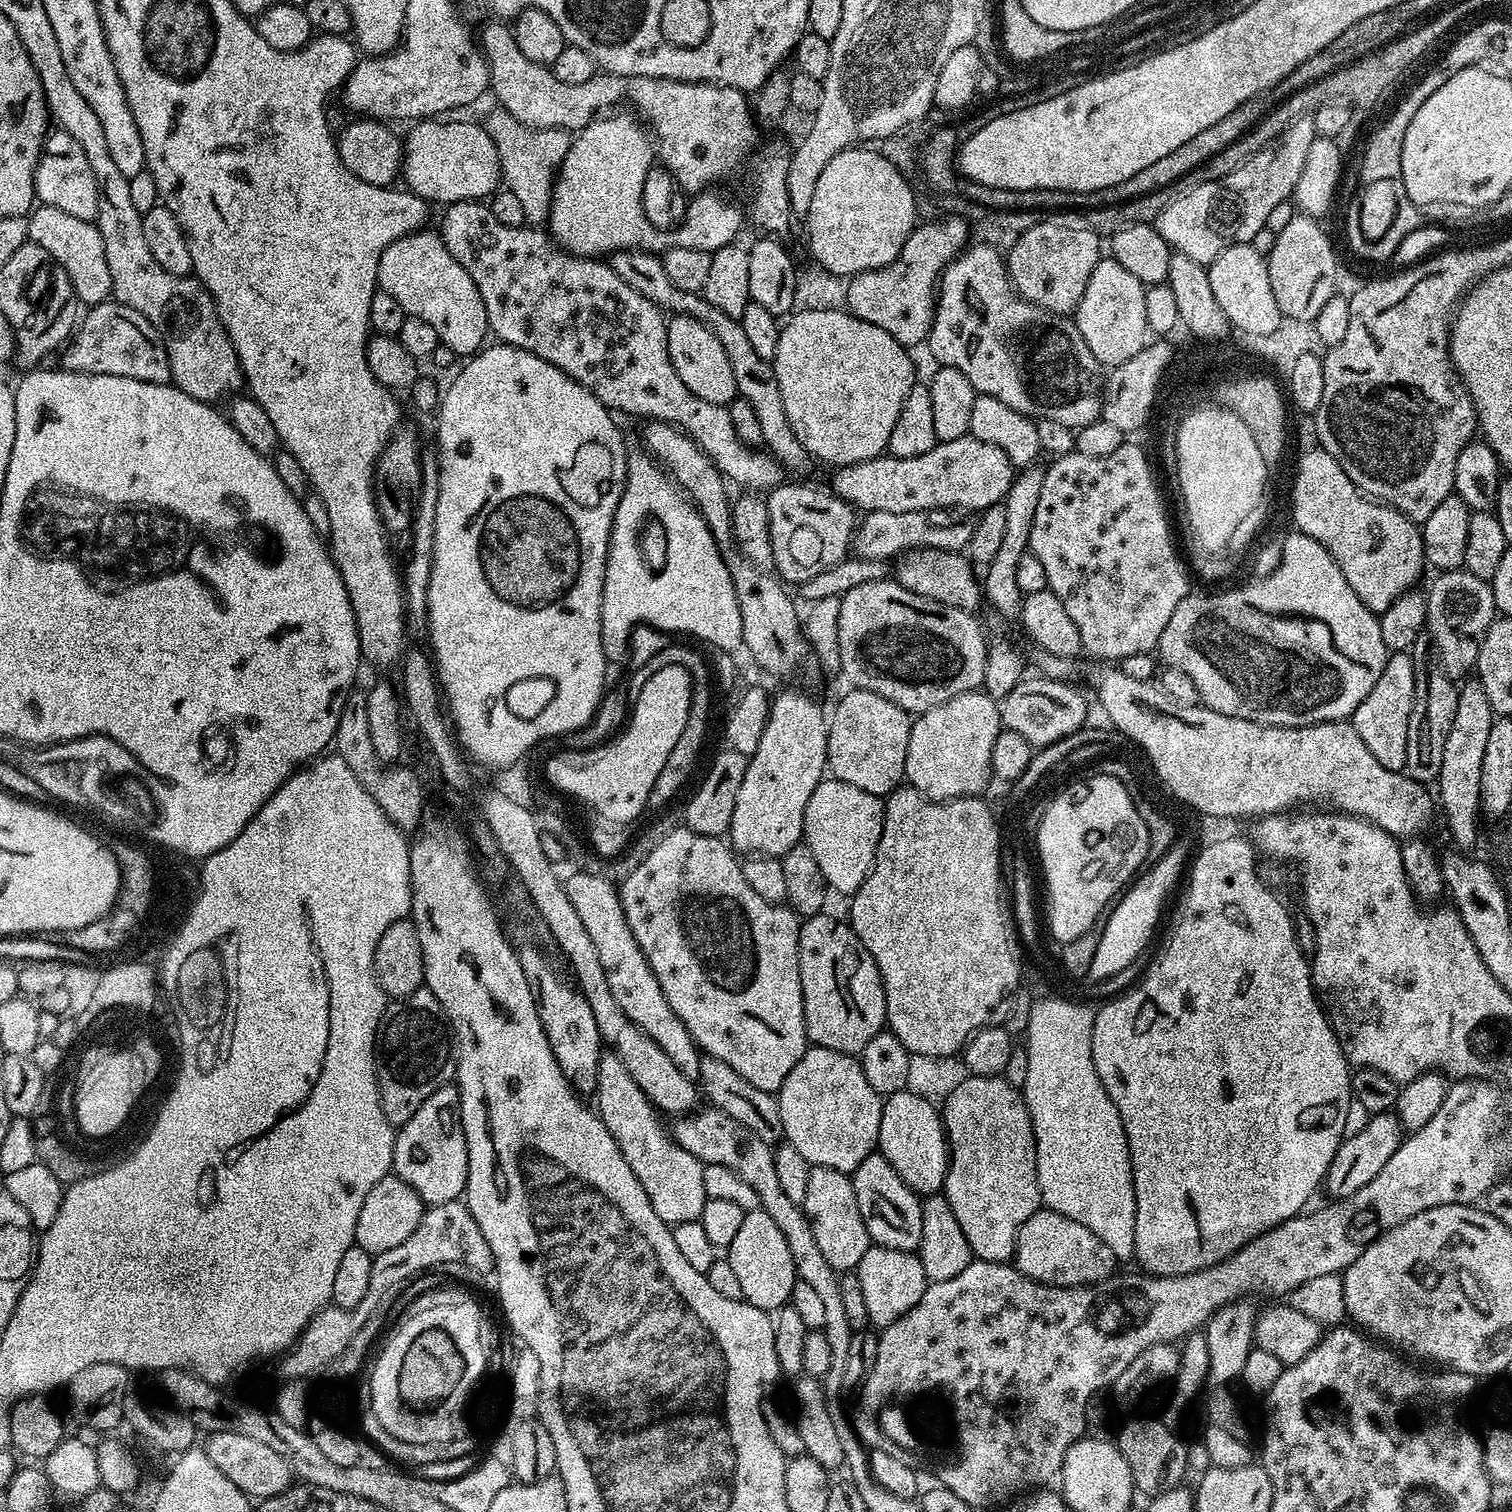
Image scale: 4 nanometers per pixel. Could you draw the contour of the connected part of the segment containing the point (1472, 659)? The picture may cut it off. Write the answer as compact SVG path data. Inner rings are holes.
M1467 570L1442 572L1435 578L1437 580L1426 588L1426 632L1434 642L1436 654L1446 674L1460 682L1475 669L1482 638L1486 638L1486 630L1490 630L1492 621L1497 619L1494 594L1489 581Z

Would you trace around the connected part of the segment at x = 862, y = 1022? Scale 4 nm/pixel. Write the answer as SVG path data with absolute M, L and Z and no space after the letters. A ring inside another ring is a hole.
M828 915L809 916L800 925L798 974L802 978L806 1034L815 1047L859 1054L870 1038L885 1031L884 983L870 950L862 946L851 923L843 924Z

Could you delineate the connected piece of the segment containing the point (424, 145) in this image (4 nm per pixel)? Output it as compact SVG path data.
M452 118L418 120L409 127L412 129L408 137L405 135L402 140L403 187L433 205L447 206L463 200L483 201L491 197L501 183L500 155L496 144L483 123L448 119Z

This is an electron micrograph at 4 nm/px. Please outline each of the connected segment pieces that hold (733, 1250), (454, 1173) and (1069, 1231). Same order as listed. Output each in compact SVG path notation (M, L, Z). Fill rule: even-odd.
M762 1210L745 1212L742 1226L726 1250L726 1259L736 1271L747 1304L771 1314L791 1301L797 1281L794 1258L790 1258L786 1238L782 1238L782 1230L778 1230L778 1222L770 1214Z
M449 1082L434 1090L410 1122L399 1125L392 1155L392 1172L424 1199L425 1205L460 1200L468 1181L466 1134L460 1113L460 1090Z
M1041 1207L1039 1212L1030 1214L1030 1218L1022 1222L1022 1230L1018 1230L1014 1266L1022 1275L1040 1284L1082 1288L1109 1279L1117 1271L1118 1261L1110 1246L1106 1246L1098 1234L1090 1234L1082 1222L1074 1222L1074 1218L1066 1218L1066 1214Z

